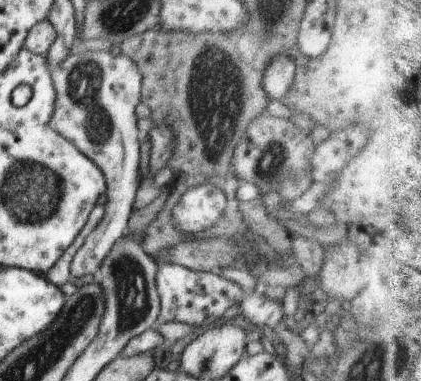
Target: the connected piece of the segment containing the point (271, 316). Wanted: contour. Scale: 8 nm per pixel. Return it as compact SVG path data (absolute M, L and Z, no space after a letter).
M260 289L253 294L246 293L245 296L240 302L239 315L250 321L249 328L265 325L275 328L283 321L285 316L282 305L265 297Z

